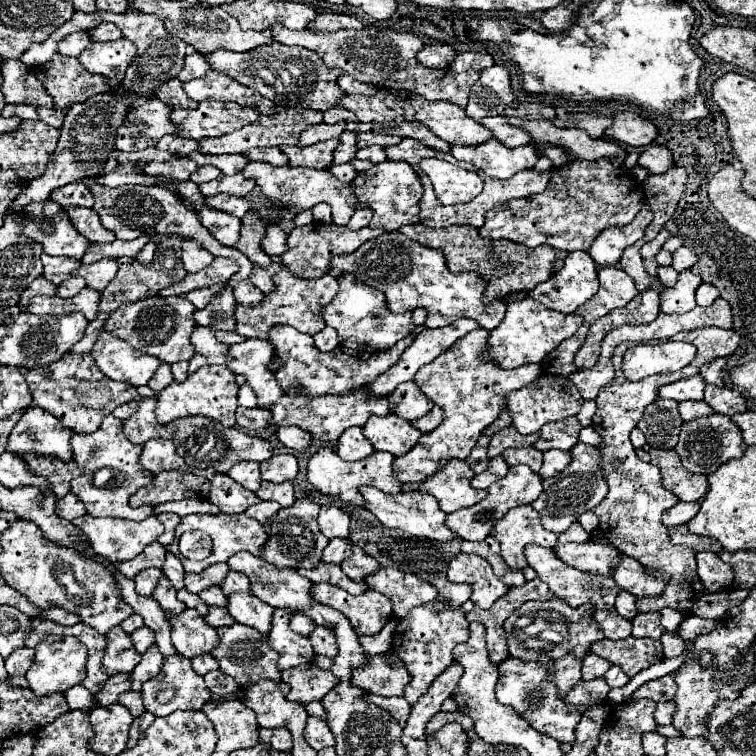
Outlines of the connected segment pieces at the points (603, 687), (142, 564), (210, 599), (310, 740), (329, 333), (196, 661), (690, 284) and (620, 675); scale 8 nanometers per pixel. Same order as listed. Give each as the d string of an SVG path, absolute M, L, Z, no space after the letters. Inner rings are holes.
M595 678L595 680L581 680L579 684L575 684L567 694L565 694L565 702L577 706L581 712L585 712L585 708L605 702L609 694L609 686L605 684L603 678Z
M151 542L139 556L135 556L129 564L139 572L141 568L149 568L149 566L157 566L161 568L165 562L165 548L159 542Z
M209 586L207 590L201 590L199 596L201 596L201 600L207 606L221 606L223 608L225 606L225 600L227 600L227 596L221 590L221 586Z
M309 716L309 720L307 720L305 740L315 750L321 750L321 748L327 748L327 746L335 746L335 736L329 730L327 722L321 720L321 718L313 718L313 716Z
M325 328L325 330L321 330L319 334L315 334L313 336L313 340L315 340L315 346L317 346L317 350L321 350L321 352L331 352L333 348L337 348L339 346L339 338L337 338L337 332L333 330L333 328Z
M199 654L199 656L195 656L191 662L193 662L193 670L195 670L197 674L201 674L201 676L205 676L207 672L219 668L217 660L215 660L211 654Z
M683 270L679 274L679 280L673 288L667 288L659 298L661 300L661 310L665 314L685 314L693 310L695 304L695 290L701 284L701 278L693 274L691 270Z
M611 666L611 668L605 672L605 680L607 680L607 684L613 688L613 686L625 686L631 678L629 678L619 666Z

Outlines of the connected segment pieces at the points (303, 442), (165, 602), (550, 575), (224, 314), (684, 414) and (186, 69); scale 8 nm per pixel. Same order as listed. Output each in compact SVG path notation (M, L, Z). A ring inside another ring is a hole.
M297 426L279 428L279 430L277 430L277 438L281 440L283 446L287 446L287 448L291 448L291 450L295 450L295 452L307 450L307 448L311 446L311 440L313 440L313 438L309 436L309 432L301 430L301 428L297 428Z
M161 576L155 590L153 590L153 598L159 602L159 606L165 612L183 612L185 604L181 604L175 596L175 588L169 584L167 576Z
M529 544L525 548L525 558L527 558L527 564L537 572L537 576L549 586L549 590L565 600L571 608L579 608L583 604L595 604L599 610L613 610L613 604L615 604L615 598L619 594L619 588L615 584L613 578L605 578L605 580L597 580L597 576L589 574L589 572L581 572L577 568L571 568L567 566L563 560L559 560L553 550L545 550L537 544Z
M227 286L219 296L211 300L211 304L205 310L195 310L193 318L197 326L211 326L213 330L233 332L233 324L235 324L233 308L235 308L233 292L229 292L229 286Z
M685 400L679 404L679 412L681 412L681 418L683 420L693 420L693 418L699 418L699 416L709 416L713 414L713 408L707 404L707 402L695 402L695 400Z
M191 54L191 56L185 56L185 64L183 64L183 70L179 72L179 80L181 82L189 82L189 80L195 80L195 78L201 78L205 76L205 72L209 70L209 62L205 60L205 56L201 54Z

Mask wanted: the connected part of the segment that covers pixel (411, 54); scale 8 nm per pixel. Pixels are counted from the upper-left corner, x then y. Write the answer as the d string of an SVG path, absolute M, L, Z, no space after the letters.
M273 24L271 26L271 36L281 42L281 44L289 44L289 46L303 46L303 48L309 48L313 52L317 52L325 66L329 68L339 68L351 76L355 76L357 80L361 82L369 82L369 84L377 84L377 86L383 86L383 88L395 88L395 90L409 90L425 100L447 100L451 104L457 104L461 108L467 106L467 96L469 96L469 90L471 86L479 80L479 72L461 72L461 74L455 74L451 70L431 70L431 68L425 68L423 64L419 64L417 60L417 52L425 46L421 42L419 36L411 34L411 32L395 32L395 30L389 30L389 28L361 28L361 30L337 30L337 32L319 32L319 30L289 30L281 24Z

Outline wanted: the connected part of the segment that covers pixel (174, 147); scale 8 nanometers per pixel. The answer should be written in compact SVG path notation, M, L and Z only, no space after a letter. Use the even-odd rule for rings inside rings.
M171 134L171 136L163 136L163 140L157 144L157 148L167 150L167 152L177 154L177 156L187 156L189 152L199 150L199 144L195 140L187 140L187 138L181 138L177 134Z

